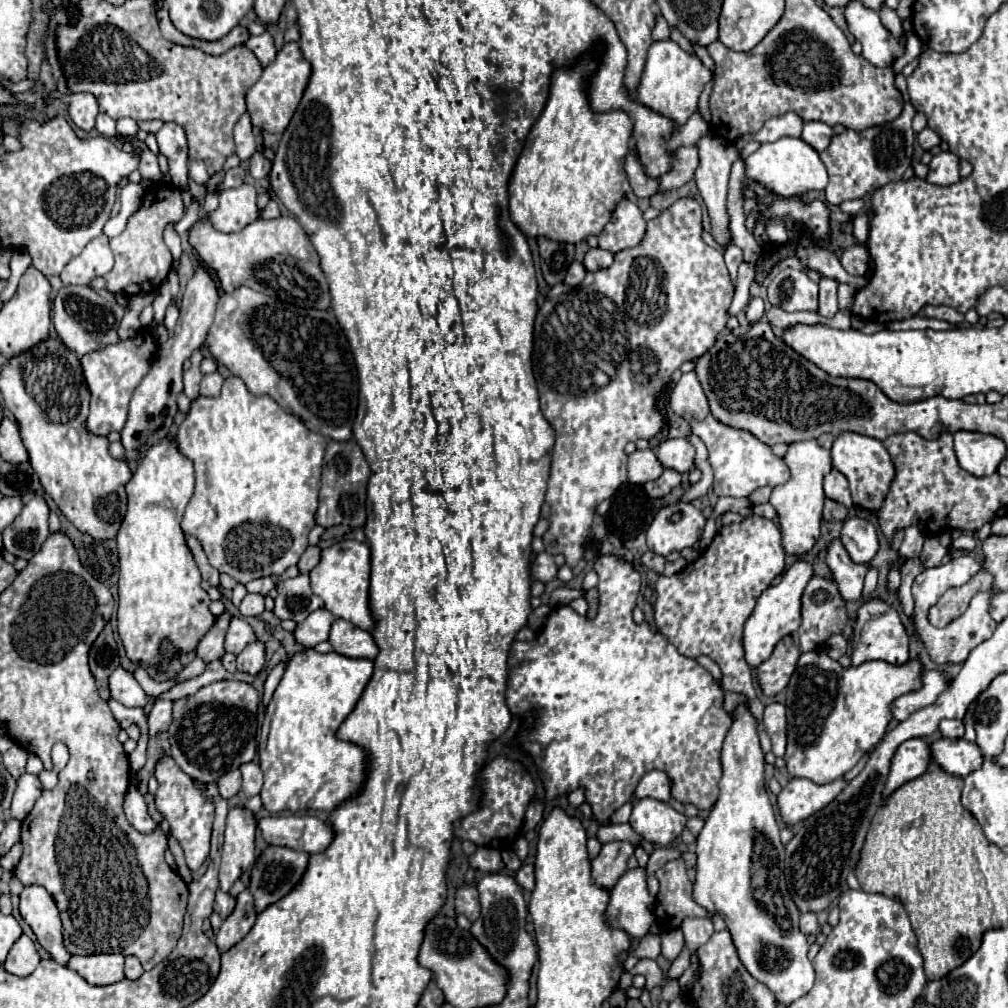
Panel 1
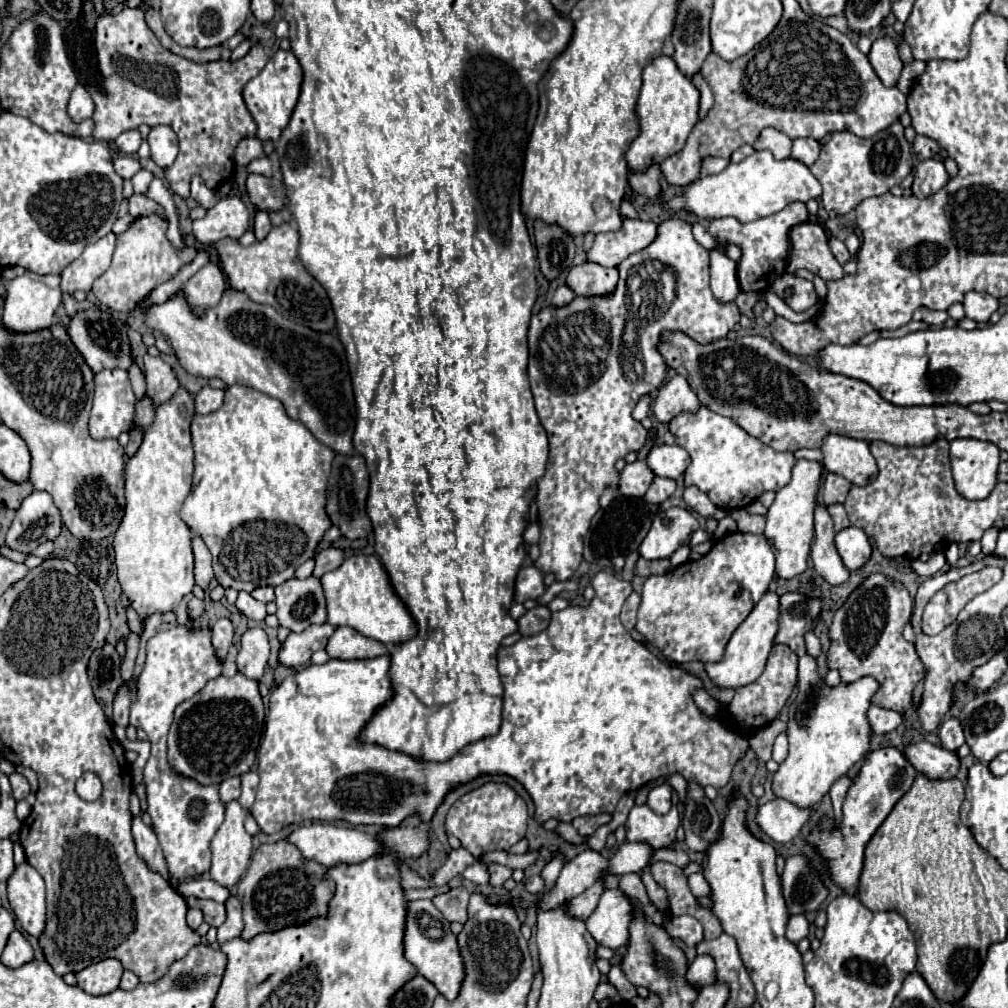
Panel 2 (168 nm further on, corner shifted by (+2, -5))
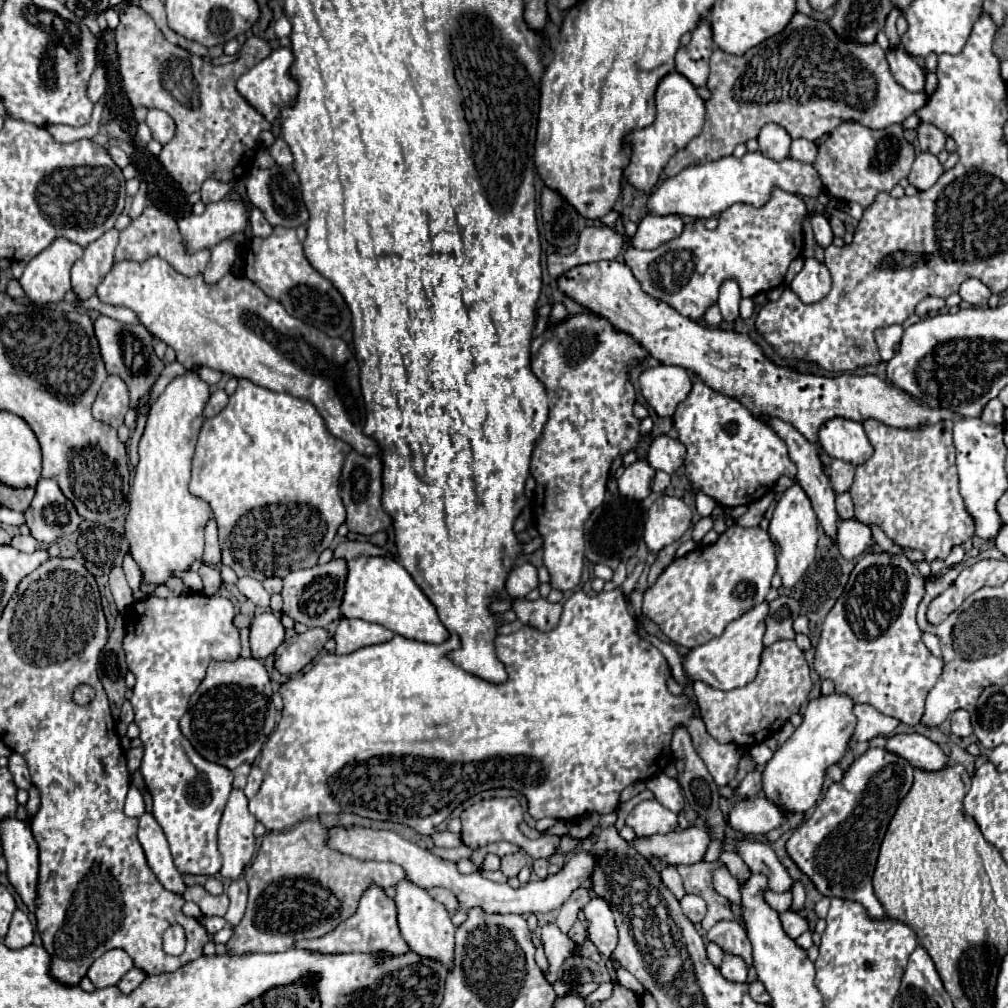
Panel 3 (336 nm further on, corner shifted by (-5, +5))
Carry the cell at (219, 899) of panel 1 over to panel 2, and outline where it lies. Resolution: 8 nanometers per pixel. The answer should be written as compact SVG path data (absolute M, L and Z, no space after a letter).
M187 897L189 907L197 907L203 911L203 919L211 927L219 927L225 921L225 905L209 899L199 899L199 897Z

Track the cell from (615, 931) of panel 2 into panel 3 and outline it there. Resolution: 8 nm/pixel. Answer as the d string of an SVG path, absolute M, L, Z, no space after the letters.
M592 897L592 901L584 907L584 915L586 915L586 921L588 921L588 933L590 933L590 939L592 943L598 947L600 955L606 957L606 967L611 975L608 983L602 983L602 987L598 987L588 999L588 1007L592 1007L592 1001L604 1001L608 999L608 995L604 993L604 985L614 985L618 983L616 969L614 969L613 962L610 960L610 956L616 949L616 943L618 943L618 929L616 929L616 921L614 921L614 913L610 909L610 903L608 901L602 901L602 897Z

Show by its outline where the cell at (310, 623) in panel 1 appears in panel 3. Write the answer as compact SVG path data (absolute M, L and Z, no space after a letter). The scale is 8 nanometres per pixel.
M312 627L306 633L286 639L274 653L276 669L284 675L298 673L322 651L328 639L330 639L330 633L322 627Z

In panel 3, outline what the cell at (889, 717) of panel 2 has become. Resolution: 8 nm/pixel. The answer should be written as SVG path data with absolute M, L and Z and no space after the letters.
M866 703L854 705L854 715L858 717L854 741L870 741L878 735L888 735L900 725L896 717L886 717L884 713L878 713L878 709Z

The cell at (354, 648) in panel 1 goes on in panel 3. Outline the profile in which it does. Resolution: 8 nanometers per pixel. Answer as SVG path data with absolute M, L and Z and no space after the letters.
M340 619L340 625L334 633L336 641L336 653L346 655L356 649L376 645L376 643L386 643L394 637L394 633L382 625L368 623L362 619Z

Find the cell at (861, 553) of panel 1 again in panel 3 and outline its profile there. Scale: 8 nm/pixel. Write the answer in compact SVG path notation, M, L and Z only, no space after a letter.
M846 519L840 521L840 531L838 531L838 549L842 557L854 559L862 555L870 545L872 545L872 531L868 525L860 523L858 519Z

